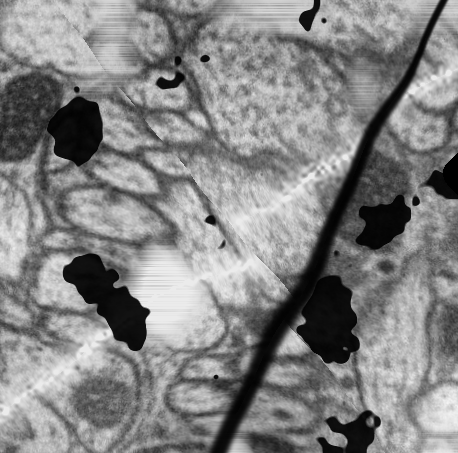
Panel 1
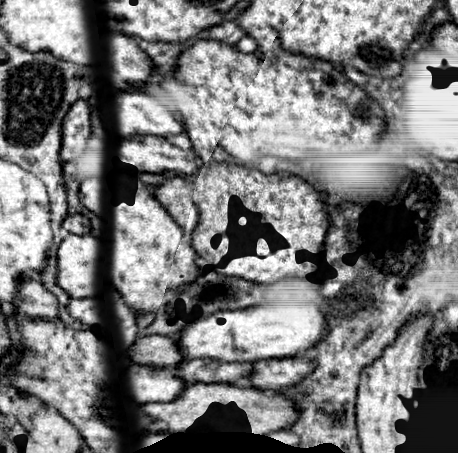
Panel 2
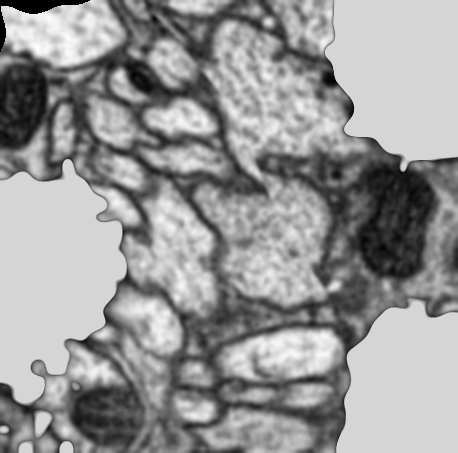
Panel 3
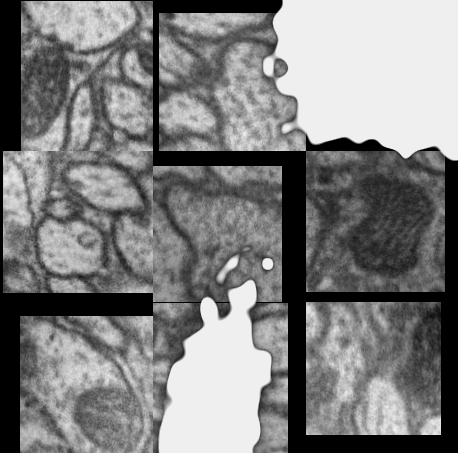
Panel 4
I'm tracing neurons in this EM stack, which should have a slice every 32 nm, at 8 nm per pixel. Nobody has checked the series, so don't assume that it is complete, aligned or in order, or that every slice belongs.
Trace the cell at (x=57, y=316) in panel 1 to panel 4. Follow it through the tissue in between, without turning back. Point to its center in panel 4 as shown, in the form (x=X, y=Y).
(x=100, y=325)

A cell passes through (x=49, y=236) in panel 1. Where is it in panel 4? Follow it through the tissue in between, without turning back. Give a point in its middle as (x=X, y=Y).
(x=63, y=209)

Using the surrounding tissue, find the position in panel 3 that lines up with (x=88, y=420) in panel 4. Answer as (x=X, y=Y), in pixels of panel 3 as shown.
(x=88, y=421)

